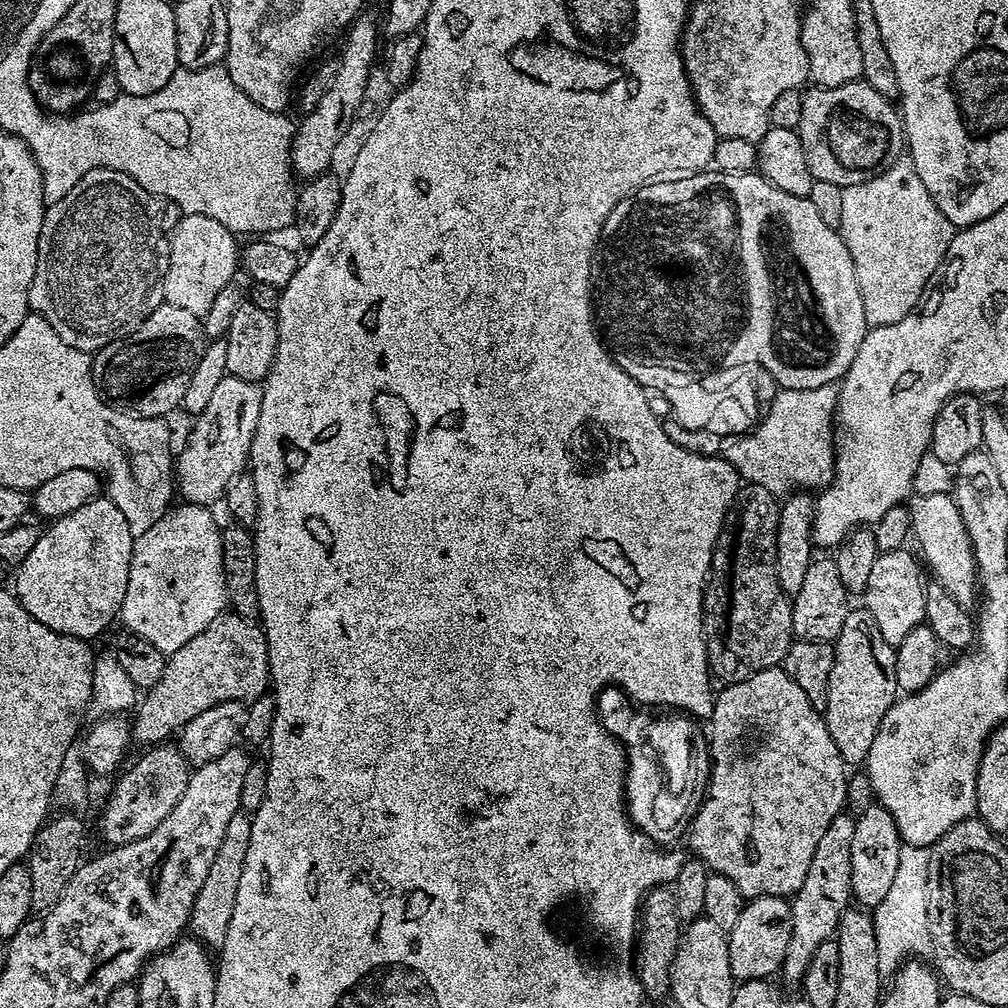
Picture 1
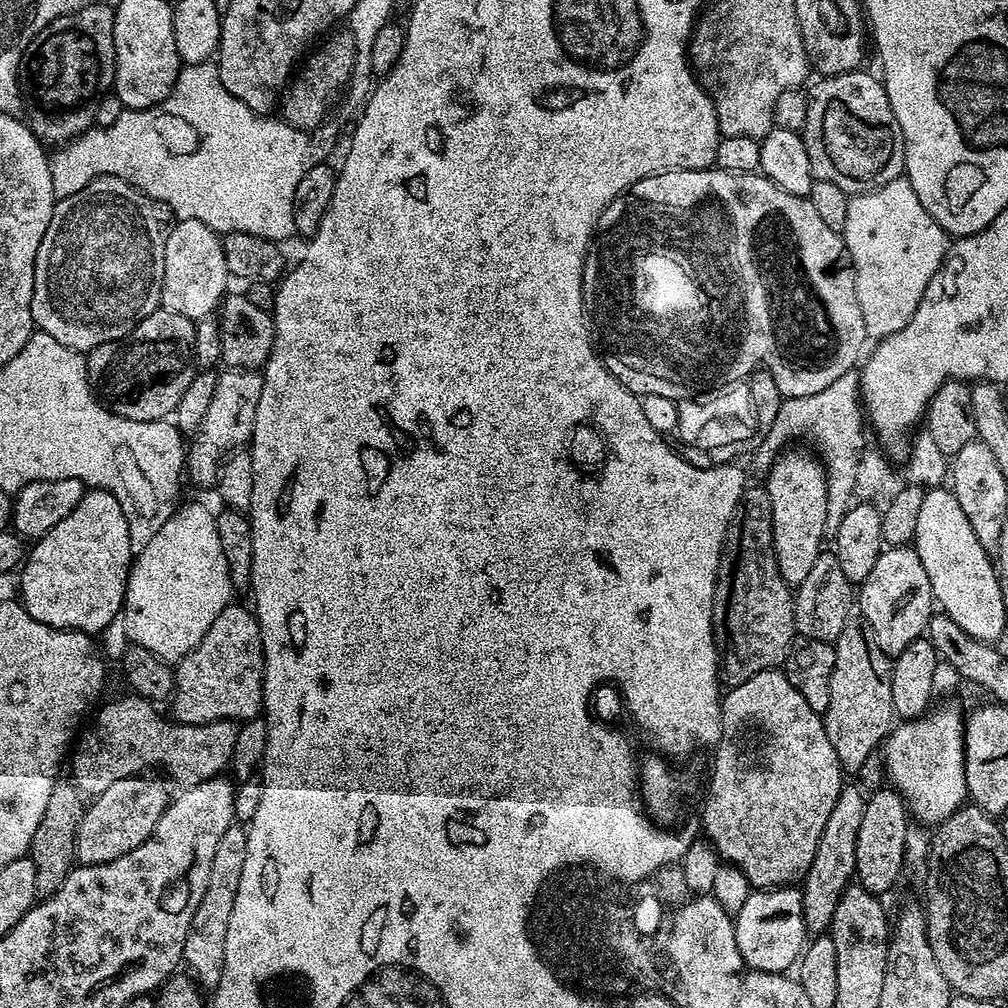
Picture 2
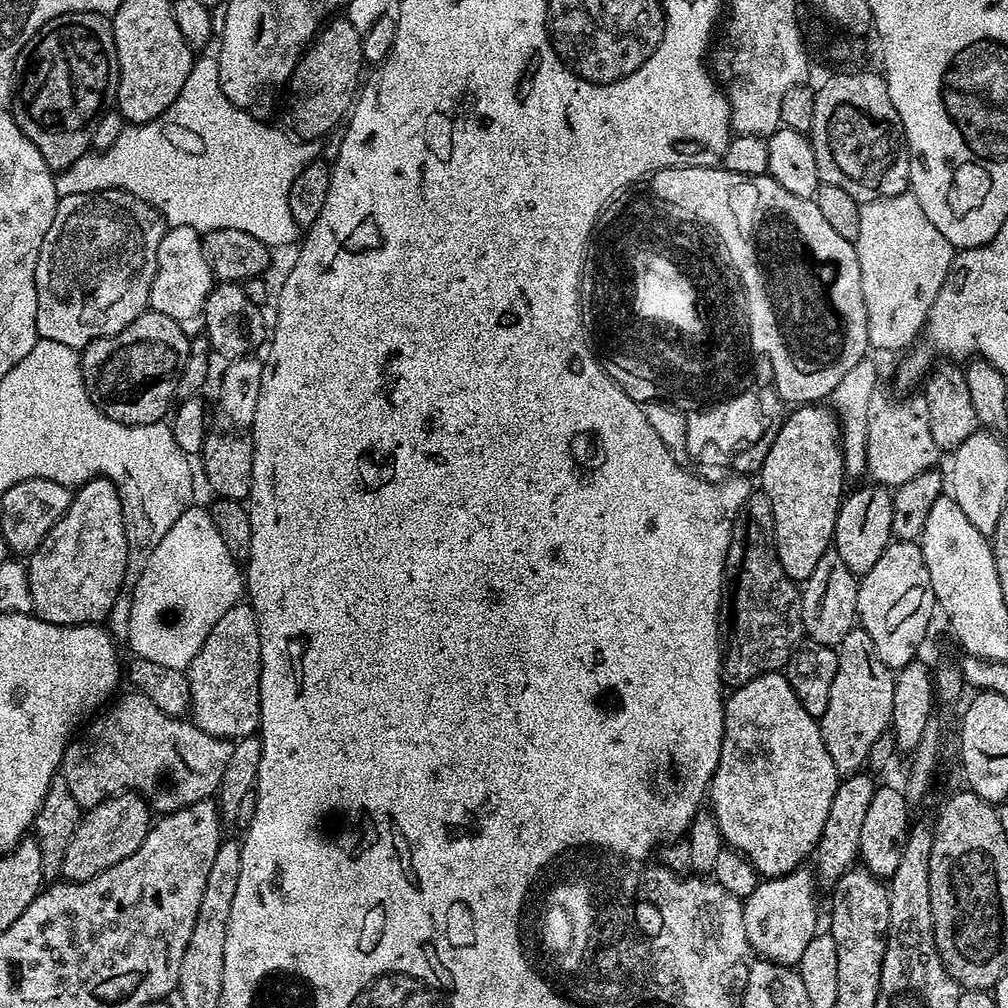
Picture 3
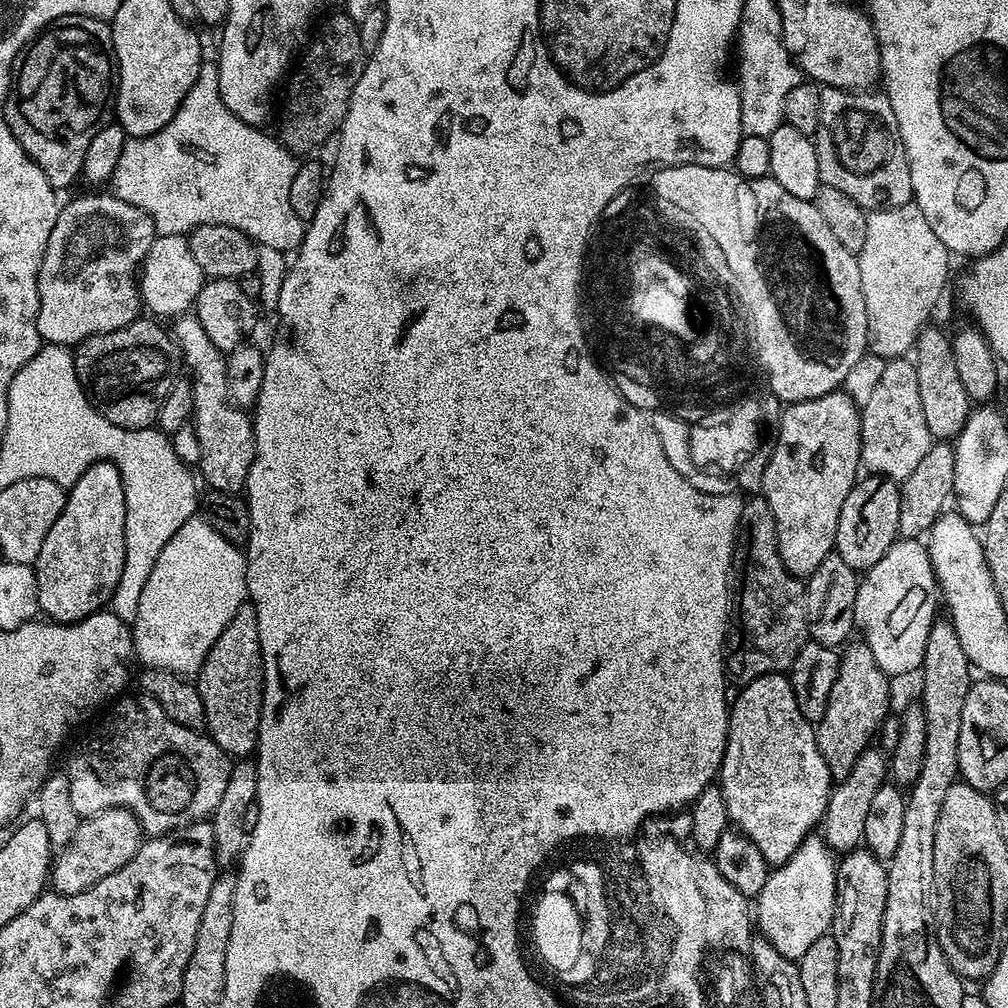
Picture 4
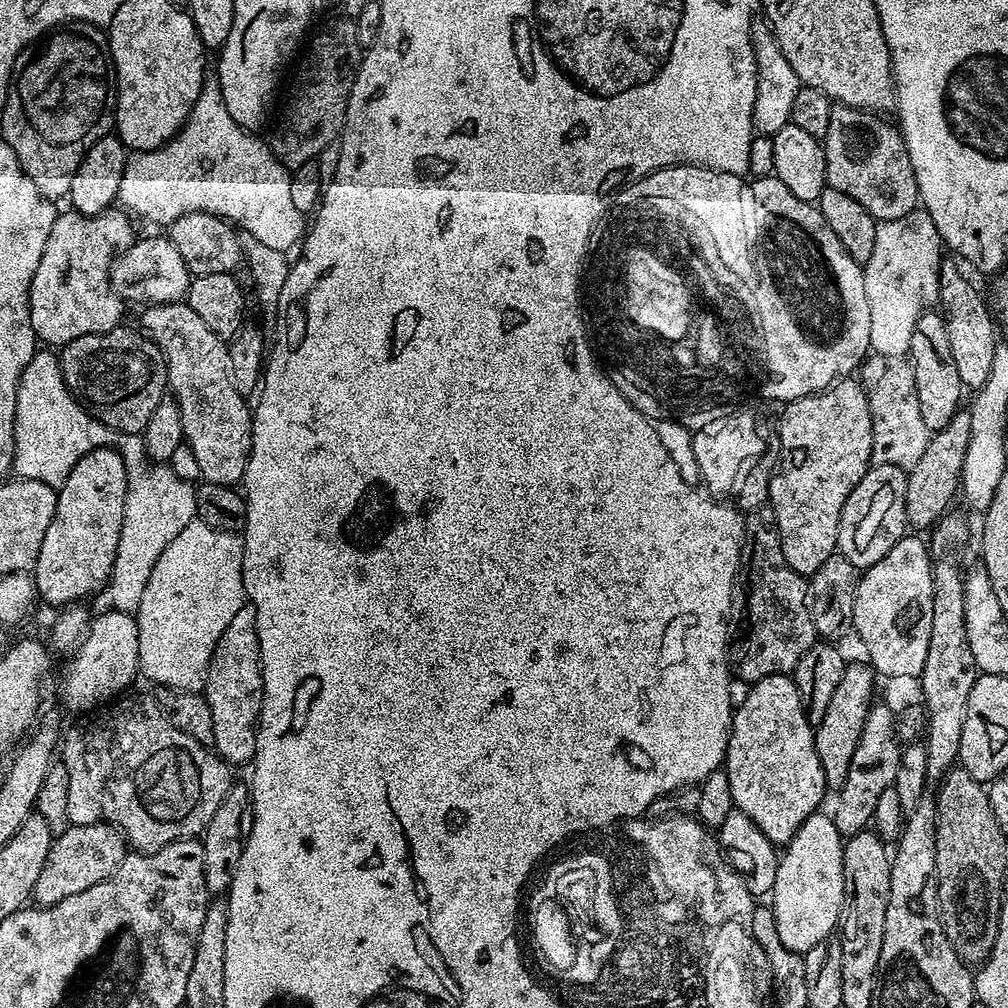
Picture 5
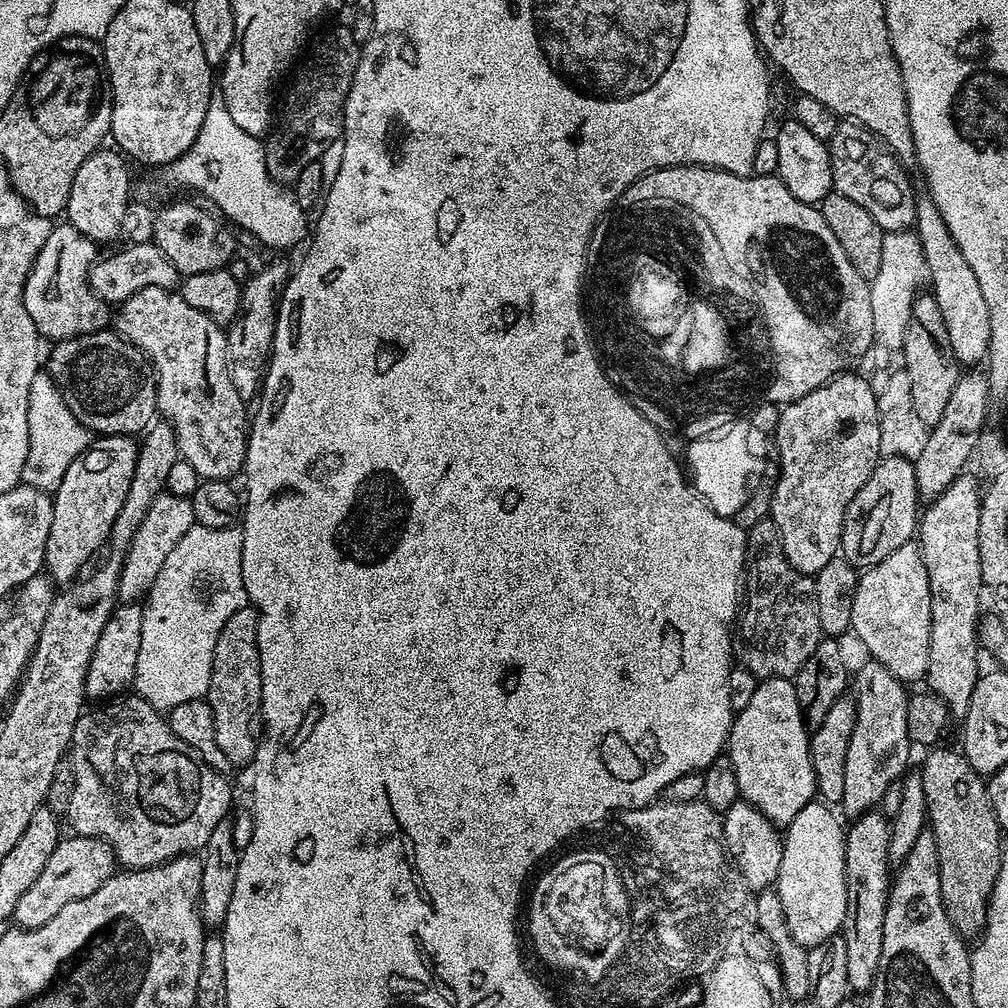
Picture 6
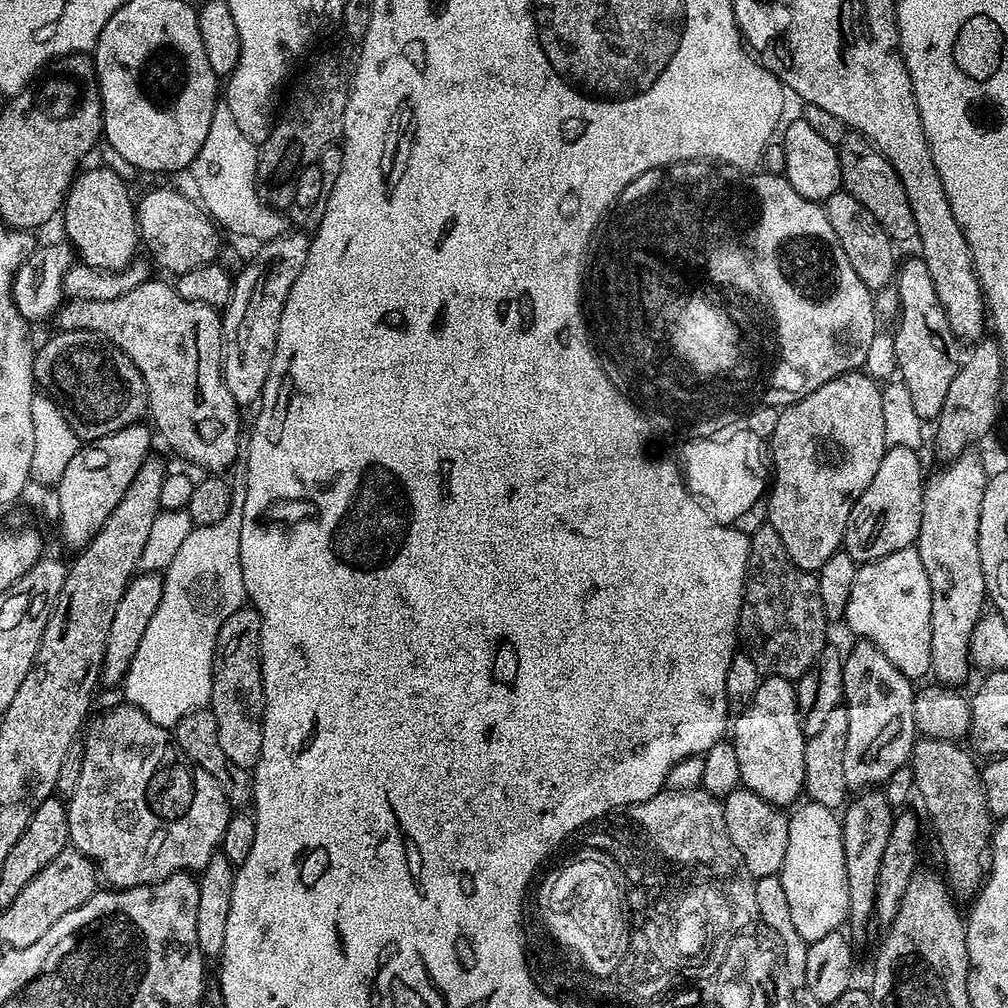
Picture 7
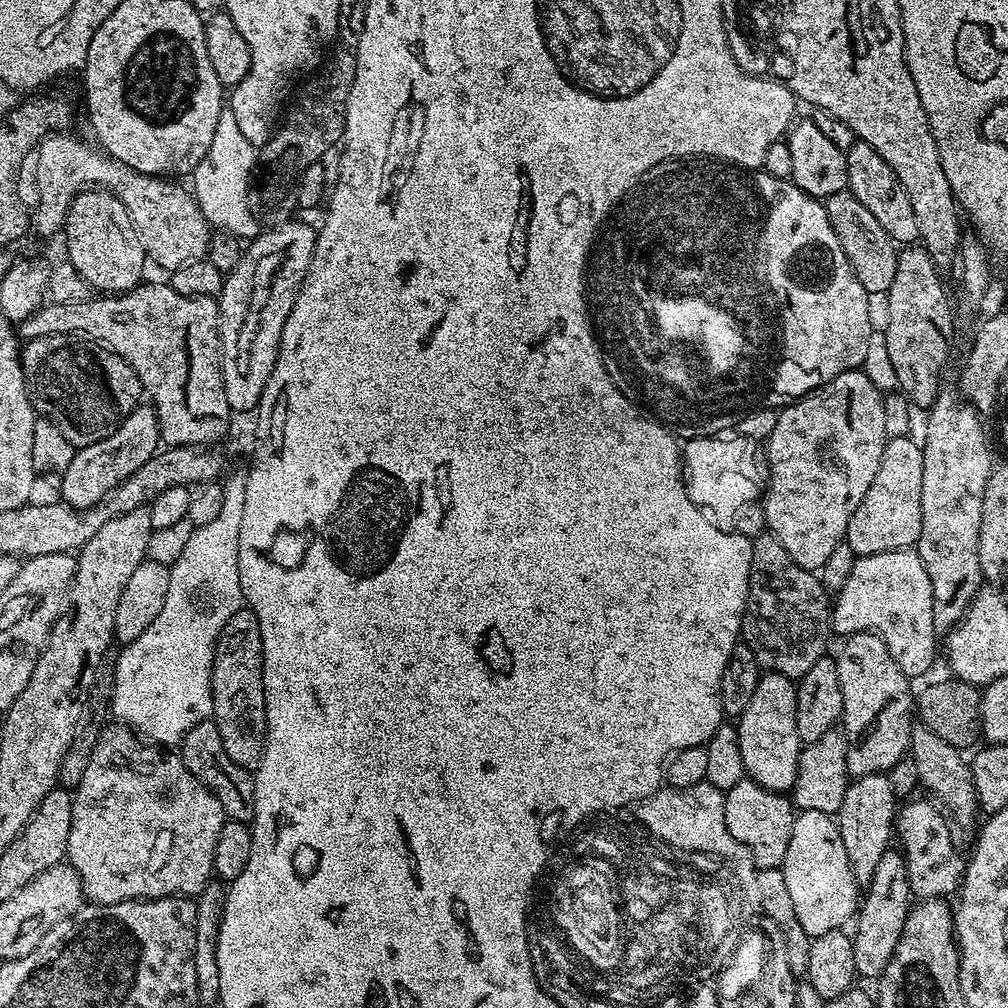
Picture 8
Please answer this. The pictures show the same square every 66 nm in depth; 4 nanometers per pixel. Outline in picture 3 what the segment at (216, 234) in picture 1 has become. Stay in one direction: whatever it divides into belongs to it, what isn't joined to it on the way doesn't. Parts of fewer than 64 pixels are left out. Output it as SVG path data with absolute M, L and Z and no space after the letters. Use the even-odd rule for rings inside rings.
M190 226L169 227L158 246L156 277L150 286L148 303L151 311L161 312L181 322L189 322L201 315L204 303L214 287L212 267L208 265L208 255L204 253L201 233Z

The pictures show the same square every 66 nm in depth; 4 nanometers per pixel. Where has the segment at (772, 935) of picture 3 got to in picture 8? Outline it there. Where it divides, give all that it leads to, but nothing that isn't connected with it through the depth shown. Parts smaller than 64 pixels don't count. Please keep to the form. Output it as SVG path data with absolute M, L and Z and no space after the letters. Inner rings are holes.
M818 810L797 815L782 867L798 922L802 922L802 930L806 930L808 936L815 938L835 928L843 929L844 923L855 917L858 885L850 870L850 858L846 858L846 846L842 846L842 834L832 816Z

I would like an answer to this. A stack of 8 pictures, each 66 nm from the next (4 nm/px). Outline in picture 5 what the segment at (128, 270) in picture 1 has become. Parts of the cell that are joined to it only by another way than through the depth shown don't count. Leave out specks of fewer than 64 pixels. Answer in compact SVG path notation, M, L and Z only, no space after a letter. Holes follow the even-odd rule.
M109 210L97 216L67 211L57 215L50 238L46 238L46 250L42 250L42 262L34 270L28 299L37 341L45 340L48 346L63 346L86 334L121 327L126 304L112 291L112 265L138 239L132 229L133 217L127 211Z

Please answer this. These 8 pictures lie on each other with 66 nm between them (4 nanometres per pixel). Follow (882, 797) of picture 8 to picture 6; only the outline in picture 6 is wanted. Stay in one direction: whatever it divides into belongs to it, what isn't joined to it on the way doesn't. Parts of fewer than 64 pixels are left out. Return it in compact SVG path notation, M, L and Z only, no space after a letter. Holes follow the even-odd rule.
M880 810L863 812L861 816L855 817L844 833L844 873L848 887L848 905L842 935L846 942L846 978L853 993L871 992L872 983L878 974L878 958L882 958L882 922L890 887L888 847L891 833L889 817Z

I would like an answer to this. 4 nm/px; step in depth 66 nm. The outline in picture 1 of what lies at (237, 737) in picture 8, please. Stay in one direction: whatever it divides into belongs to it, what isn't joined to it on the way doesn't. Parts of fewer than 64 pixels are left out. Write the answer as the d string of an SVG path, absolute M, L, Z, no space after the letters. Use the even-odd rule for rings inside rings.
M226 610L202 634L194 634L182 650L174 650L165 659L162 678L135 705L136 717L133 715L130 720L133 741L137 745L155 746L167 741L171 732L183 730L202 710L231 700L251 702L265 695L269 688L268 647L263 627L255 619Z

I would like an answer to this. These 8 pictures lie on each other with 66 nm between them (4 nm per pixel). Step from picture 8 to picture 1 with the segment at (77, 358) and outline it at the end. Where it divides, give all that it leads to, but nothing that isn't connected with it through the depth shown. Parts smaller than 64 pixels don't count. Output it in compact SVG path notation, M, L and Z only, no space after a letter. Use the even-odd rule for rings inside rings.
M163 303L158 310L154 310L154 314L150 314L150 318L146 318L137 332L106 345L92 356L92 379L109 401L119 402L127 411L137 416L164 418L169 415L167 412L183 405L186 386L190 386L190 377L194 375L194 366L198 366L200 355L204 353L205 343L201 317L190 314L190 310Z

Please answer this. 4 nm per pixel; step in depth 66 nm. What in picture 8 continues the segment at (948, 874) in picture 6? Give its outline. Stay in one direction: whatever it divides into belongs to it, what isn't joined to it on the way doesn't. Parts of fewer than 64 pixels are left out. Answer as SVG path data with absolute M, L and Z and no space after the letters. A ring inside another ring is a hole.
M916 726L912 729L910 755L914 766L918 766L920 788L923 791L928 791L929 793L925 793L929 797L939 801L943 811L957 825L960 823L964 828L970 827L975 822L976 816L978 817L978 805L974 790L974 778L972 777L972 765L966 759L965 753L934 734L932 730L923 726Z

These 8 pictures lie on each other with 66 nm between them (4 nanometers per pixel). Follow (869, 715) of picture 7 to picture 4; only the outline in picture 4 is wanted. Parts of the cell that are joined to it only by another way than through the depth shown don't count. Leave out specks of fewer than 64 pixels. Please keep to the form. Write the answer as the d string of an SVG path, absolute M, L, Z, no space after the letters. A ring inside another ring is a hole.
M869 746L858 758L858 762L854 762L854 770L850 770L850 775L833 787L822 821L822 835L833 853L852 852L863 845L866 817L874 794L886 783L889 776L889 757L879 747Z

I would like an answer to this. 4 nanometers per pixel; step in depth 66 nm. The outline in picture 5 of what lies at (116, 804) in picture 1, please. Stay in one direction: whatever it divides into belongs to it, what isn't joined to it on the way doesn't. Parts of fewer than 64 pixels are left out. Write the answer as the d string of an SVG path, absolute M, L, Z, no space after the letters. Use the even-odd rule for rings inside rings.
M72 824L52 841L50 854L46 854L46 862L42 866L42 874L38 874L35 903L40 906L57 904L62 902L62 898L70 898L70 894L82 894L82 890L98 886L98 882L115 874L120 861L129 852L123 832L113 824Z

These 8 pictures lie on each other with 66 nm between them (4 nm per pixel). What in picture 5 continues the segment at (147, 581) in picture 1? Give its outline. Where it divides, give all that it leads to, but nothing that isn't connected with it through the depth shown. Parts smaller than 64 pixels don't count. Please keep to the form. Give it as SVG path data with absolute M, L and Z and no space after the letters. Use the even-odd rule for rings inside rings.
M199 518L192 520L190 526L186 526L186 530L182 530L182 534L178 534L178 538L174 538L174 542L170 542L170 546L166 546L166 550L162 550L162 555L158 558L158 563L150 574L150 582L146 582L146 590L142 593L142 603L138 605L138 610L134 614L138 622L138 658L140 659L142 676L148 680L153 680L156 684L161 684L159 687L164 690L200 692L203 689L208 677L208 663L214 654L214 646L218 646L218 638L222 638L222 630L226 630L226 626L230 626L234 614L238 614L238 610L242 610L242 606L246 603L244 583L242 582L243 565L243 539L237 533L214 529Z

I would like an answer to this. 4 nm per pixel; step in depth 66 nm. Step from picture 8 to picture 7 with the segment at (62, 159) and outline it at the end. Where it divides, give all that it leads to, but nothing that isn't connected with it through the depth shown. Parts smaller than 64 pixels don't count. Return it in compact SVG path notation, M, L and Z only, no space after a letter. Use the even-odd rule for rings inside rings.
M156 188L136 204L136 226L139 239L148 252L171 274L194 270L203 264L213 263L222 247L221 233L213 217L195 199L183 196L172 188Z

